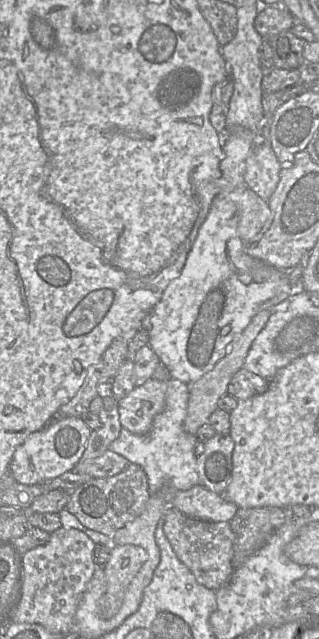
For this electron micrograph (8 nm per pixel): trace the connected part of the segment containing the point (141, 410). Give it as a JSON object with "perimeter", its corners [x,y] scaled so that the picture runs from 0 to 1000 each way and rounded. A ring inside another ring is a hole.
{"perimeter":[[[467,593],[451,601],[423,606],[370,629],[382,668],[417,679],[461,679],[483,654],[517,637],[524,609],[524,598],[489,593]]]}

